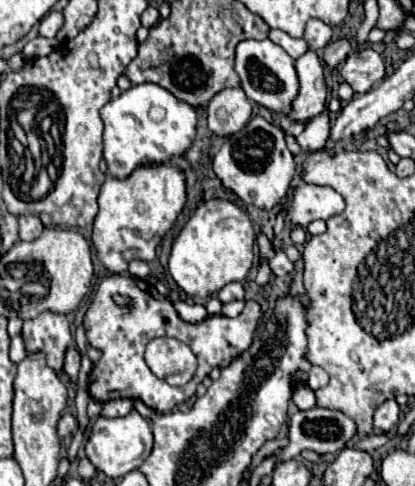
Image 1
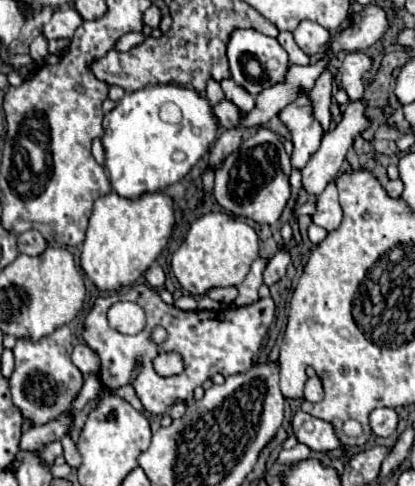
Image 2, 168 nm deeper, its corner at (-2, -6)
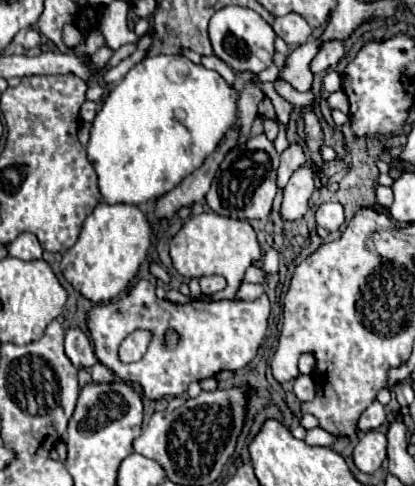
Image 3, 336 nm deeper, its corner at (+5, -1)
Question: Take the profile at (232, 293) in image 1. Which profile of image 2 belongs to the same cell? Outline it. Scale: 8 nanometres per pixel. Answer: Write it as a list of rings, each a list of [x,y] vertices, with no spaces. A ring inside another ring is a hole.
[[[213,287],[211,291],[207,291],[207,295],[219,303],[231,305],[237,297],[237,287]]]

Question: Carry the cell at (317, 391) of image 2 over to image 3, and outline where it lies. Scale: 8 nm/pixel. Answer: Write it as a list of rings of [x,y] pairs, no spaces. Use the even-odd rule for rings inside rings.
[[[298,376],[294,380],[294,394],[298,396],[298,400],[308,402],[314,398],[314,382],[310,376]]]

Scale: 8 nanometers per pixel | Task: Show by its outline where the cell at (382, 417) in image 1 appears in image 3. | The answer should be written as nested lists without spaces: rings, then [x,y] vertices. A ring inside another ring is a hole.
[[[374,400],[374,402],[362,412],[362,416],[360,416],[360,420],[358,420],[358,428],[360,428],[362,432],[370,432],[370,430],[380,428],[384,422],[386,422],[384,406],[382,406],[378,400]]]

